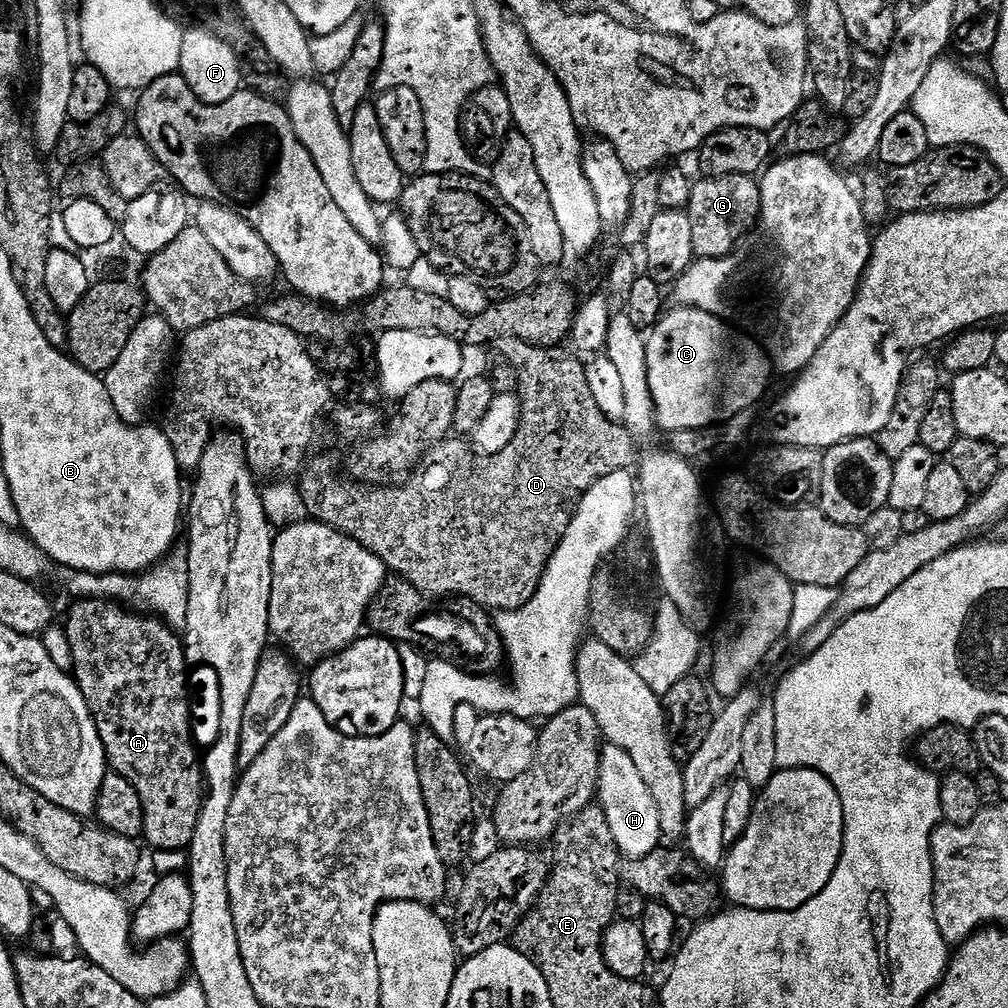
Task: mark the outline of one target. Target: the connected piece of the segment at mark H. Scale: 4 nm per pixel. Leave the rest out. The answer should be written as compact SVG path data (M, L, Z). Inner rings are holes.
M605 743L600 750L598 804L606 814L606 822L610 822L610 834L614 834L617 848L628 860L640 859L661 847L658 806L654 806L650 788L642 782L642 774L638 774L638 766L634 766L630 754L610 743Z

